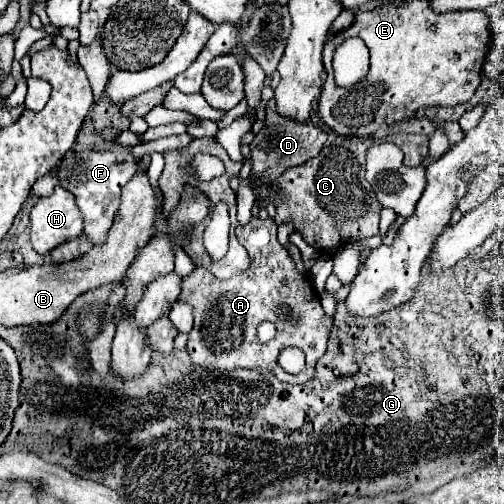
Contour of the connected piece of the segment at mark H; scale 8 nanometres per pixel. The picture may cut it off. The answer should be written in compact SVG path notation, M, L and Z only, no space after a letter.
M56 186L54 192L46 198L40 198L30 212L30 240L32 240L34 250L38 254L48 254L50 250L64 244L66 240L80 236L82 234L82 222L84 222L82 212L78 212L78 208L76 208L74 194L62 186Z

